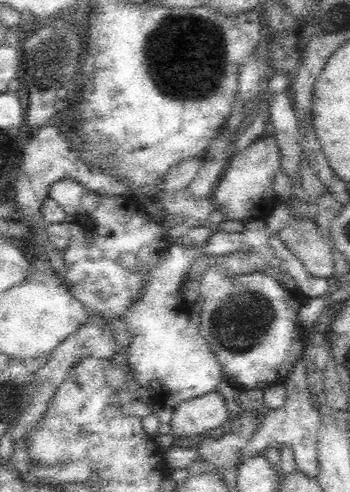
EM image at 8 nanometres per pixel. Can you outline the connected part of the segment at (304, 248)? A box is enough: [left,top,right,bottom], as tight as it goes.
[278,218,333,279]

